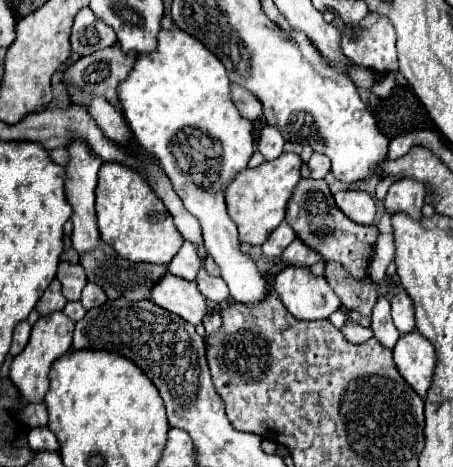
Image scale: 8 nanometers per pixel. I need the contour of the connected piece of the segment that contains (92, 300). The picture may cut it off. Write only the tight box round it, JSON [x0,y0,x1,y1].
[82,283,106,311]

